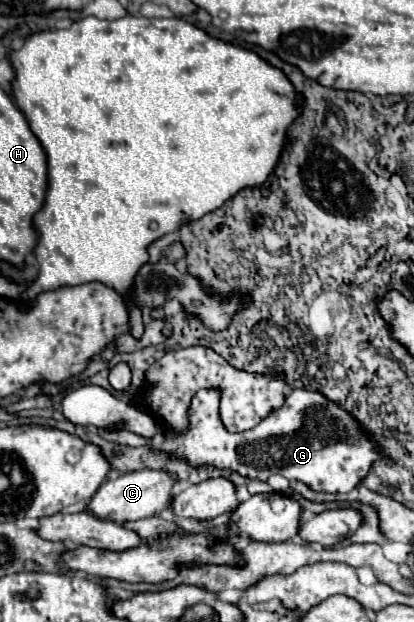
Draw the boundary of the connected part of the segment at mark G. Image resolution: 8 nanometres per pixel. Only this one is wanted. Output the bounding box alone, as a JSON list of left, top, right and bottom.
[150,388,386,494]

